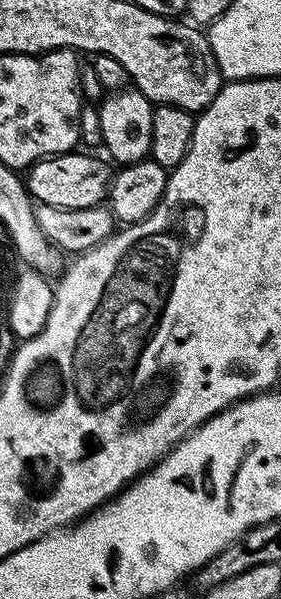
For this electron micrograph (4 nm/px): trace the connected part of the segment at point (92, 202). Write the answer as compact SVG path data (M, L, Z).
M72 151L35 162L25 173L28 196L38 204L61 207L65 210L77 210L102 204L107 198L113 169L104 158L101 160L91 155L94 154Z

